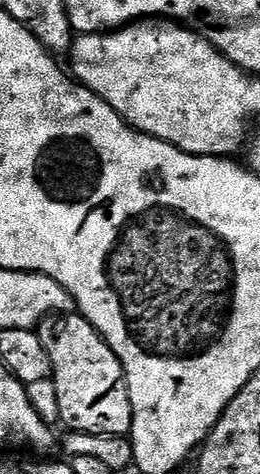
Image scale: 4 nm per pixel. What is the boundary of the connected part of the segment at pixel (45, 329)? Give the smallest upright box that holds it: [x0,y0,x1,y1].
[36,313,133,436]

